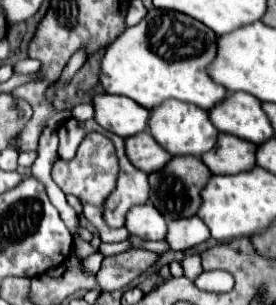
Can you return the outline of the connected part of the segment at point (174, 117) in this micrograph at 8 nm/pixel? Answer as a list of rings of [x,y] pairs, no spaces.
[[[164,102],[164,106],[158,106],[150,112],[148,130],[154,136],[154,140],[172,156],[202,156],[210,152],[218,142],[218,130],[208,118],[206,110],[200,110],[198,106],[188,106],[188,102]]]

